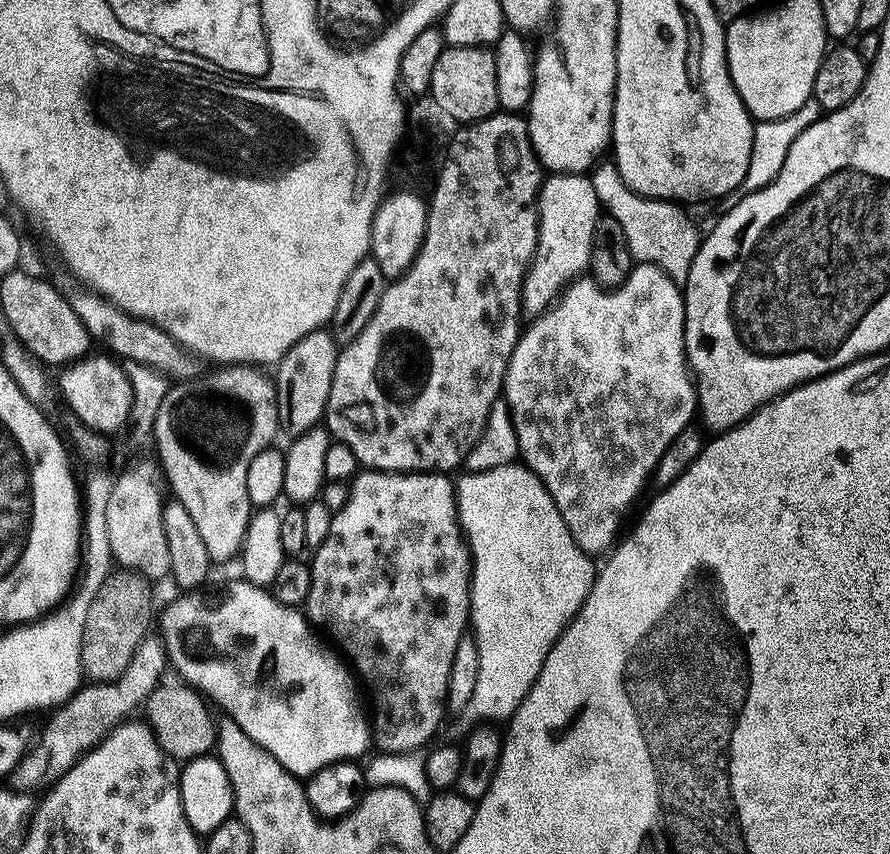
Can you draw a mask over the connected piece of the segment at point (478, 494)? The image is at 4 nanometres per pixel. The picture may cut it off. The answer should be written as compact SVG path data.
M523 462L495 466L485 472L468 472L455 481L454 487L460 530L472 553L472 587L468 590L470 632L478 650L478 682L456 724L464 734L485 722L512 719L530 686L534 686L546 654L550 654L554 642L578 614L582 602L586 602L598 568L592 565L593 557L574 542L546 486Z

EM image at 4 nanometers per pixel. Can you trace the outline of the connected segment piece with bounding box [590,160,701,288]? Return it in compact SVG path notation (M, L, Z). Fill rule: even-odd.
M601 161L593 169L590 179L601 207L607 215L613 216L621 223L633 261L654 264L656 268L662 269L677 287L682 288L689 280L690 266L693 265L694 255L700 248L700 233L698 234L689 218L681 212L677 203L638 195L626 186L615 163L606 161Z

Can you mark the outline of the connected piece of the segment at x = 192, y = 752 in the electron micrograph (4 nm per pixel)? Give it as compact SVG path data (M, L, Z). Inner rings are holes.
M183 682L175 683L157 686L144 701L142 713L164 753L177 762L187 762L199 756L207 756L213 751L216 730L214 720L208 717L208 712L204 709L205 697Z

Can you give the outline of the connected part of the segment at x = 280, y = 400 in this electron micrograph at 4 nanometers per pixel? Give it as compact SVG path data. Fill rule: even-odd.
M317 330L298 338L290 350L274 368L276 385L276 409L278 410L279 431L295 438L306 434L306 430L317 427L324 419L326 402L330 398L330 382L334 382L334 366L338 345L331 331Z

